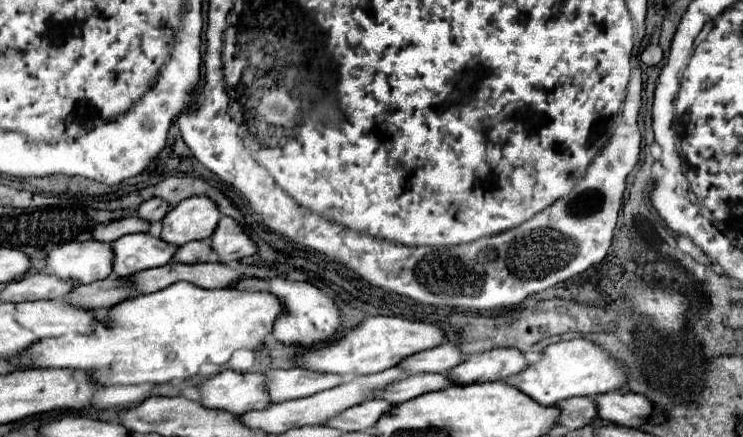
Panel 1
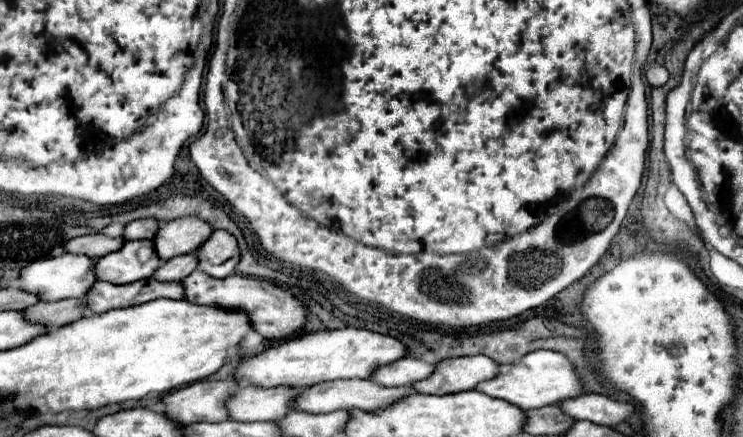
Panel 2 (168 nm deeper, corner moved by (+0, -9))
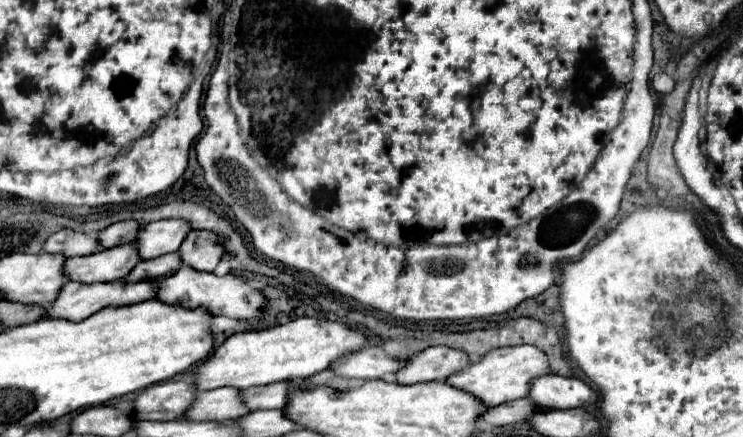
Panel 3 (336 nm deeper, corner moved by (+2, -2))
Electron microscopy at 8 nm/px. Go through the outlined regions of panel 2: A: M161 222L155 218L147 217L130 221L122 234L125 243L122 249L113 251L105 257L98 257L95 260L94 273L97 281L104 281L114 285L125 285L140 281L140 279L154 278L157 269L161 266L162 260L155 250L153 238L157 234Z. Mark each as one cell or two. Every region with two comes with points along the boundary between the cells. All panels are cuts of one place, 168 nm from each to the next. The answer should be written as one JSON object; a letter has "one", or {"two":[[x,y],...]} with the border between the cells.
{"A":{"two":[[125,240],[142,238],[152,240]]}}

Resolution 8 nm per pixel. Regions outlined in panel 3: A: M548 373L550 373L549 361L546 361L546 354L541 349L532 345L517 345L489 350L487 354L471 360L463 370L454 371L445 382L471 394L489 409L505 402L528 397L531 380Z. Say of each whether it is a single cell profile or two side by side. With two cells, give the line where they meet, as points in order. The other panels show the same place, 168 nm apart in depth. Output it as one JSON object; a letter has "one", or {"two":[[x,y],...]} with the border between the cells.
{"A":"one"}

